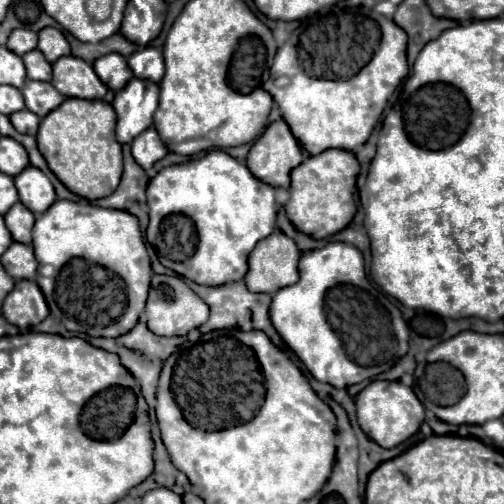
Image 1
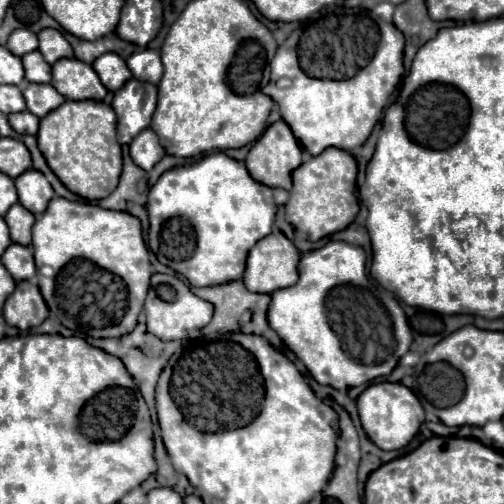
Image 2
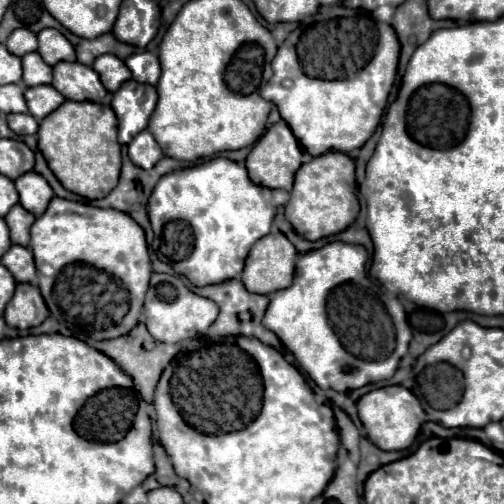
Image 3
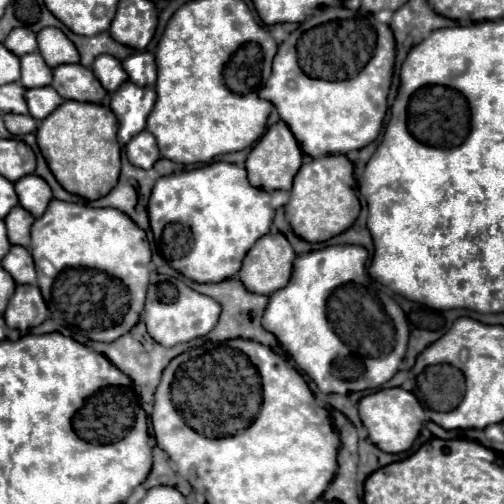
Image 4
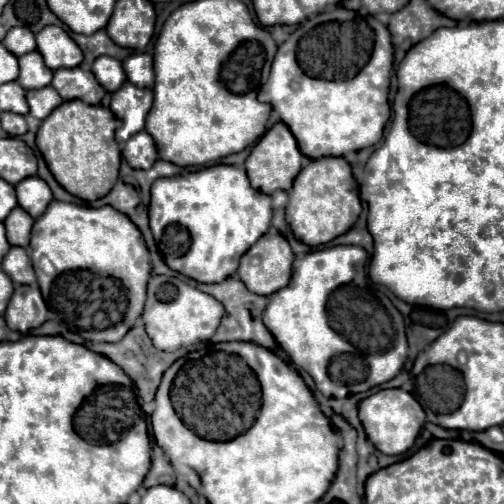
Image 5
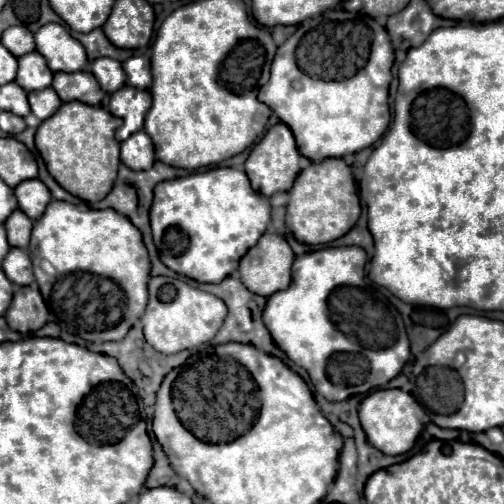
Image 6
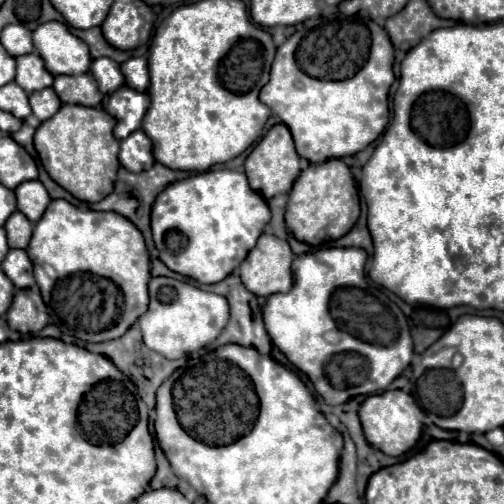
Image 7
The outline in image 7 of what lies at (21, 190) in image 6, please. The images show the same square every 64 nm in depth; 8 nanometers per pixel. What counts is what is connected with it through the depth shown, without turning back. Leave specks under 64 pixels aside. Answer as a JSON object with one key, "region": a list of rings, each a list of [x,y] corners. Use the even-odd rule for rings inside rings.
{"region":[[[28,180],[20,184],[16,190],[18,198],[18,210],[28,216],[30,222],[38,222],[44,214],[44,208],[50,204],[50,196],[40,180]]]}

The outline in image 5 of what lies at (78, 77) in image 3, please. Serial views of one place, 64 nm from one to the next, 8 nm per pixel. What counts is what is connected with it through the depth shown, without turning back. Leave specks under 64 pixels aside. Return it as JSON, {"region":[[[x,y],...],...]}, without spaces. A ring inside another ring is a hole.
{"region":[[[84,68],[56,70],[52,86],[62,96],[62,100],[82,100],[86,104],[100,104],[106,94],[94,74]]]}

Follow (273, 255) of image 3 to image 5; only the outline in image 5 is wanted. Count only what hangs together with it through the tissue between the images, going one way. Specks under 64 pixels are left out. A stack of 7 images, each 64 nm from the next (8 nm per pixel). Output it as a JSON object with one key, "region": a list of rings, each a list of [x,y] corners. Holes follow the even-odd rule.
{"region":[[[278,232],[264,234],[240,260],[238,276],[244,286],[262,296],[288,286],[294,254],[286,238]]]}

